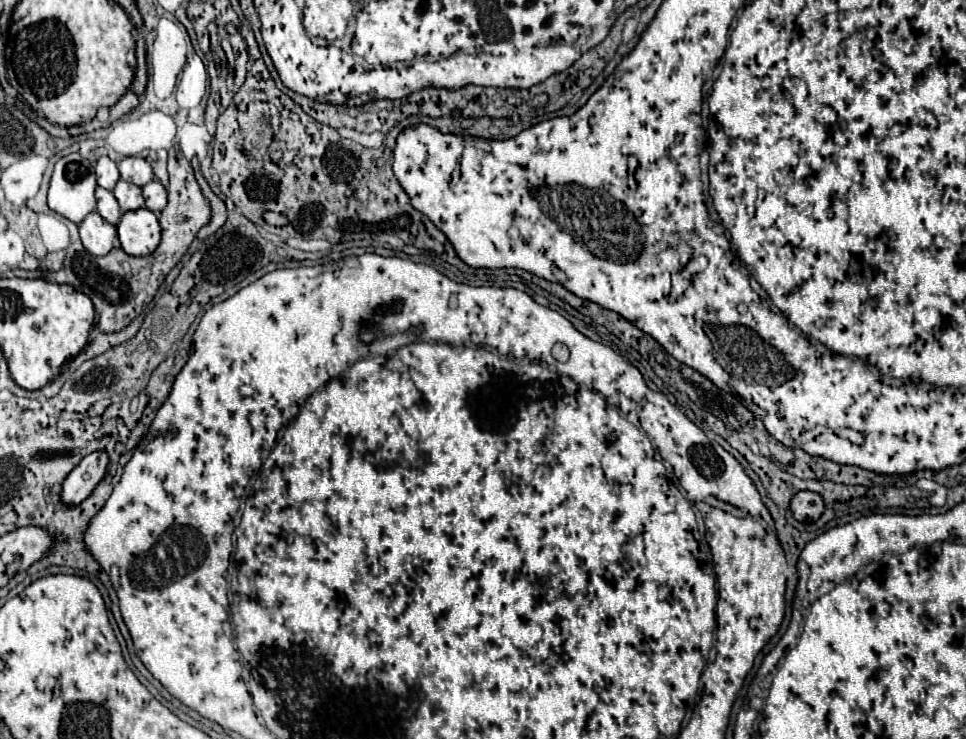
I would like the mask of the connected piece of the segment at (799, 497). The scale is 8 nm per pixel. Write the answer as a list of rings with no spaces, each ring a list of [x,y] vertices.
[[[799,492],[791,500],[791,512],[799,522],[815,522],[823,514],[823,498],[815,492]]]

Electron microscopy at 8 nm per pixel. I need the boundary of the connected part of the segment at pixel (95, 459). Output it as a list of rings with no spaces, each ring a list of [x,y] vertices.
[[[105,450],[91,452],[89,456],[85,456],[63,482],[63,502],[79,504],[83,498],[87,498],[91,490],[105,476],[107,464],[109,464],[109,454]]]

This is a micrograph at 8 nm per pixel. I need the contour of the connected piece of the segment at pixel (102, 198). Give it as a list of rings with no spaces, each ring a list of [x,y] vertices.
[[[99,186],[97,192],[95,192],[95,196],[97,196],[97,212],[99,212],[109,224],[115,224],[115,226],[117,226],[123,212],[121,212],[121,208],[119,208],[117,198],[113,196],[113,192]]]

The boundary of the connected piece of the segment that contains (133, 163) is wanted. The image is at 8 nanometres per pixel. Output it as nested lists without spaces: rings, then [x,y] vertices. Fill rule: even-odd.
[[[131,156],[131,158],[123,158],[117,162],[119,166],[119,174],[125,182],[131,182],[131,184],[137,184],[137,186],[145,186],[147,182],[151,182],[155,176],[153,176],[153,170],[149,166],[149,162],[141,156]]]

